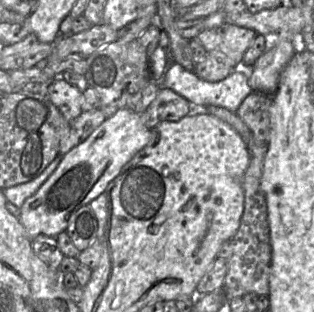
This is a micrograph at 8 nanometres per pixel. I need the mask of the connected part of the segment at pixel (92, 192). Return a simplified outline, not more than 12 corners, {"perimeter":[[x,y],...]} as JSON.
{"perimeter":[[119,109],[25,200],[30,239],[57,237],[151,140]]}

